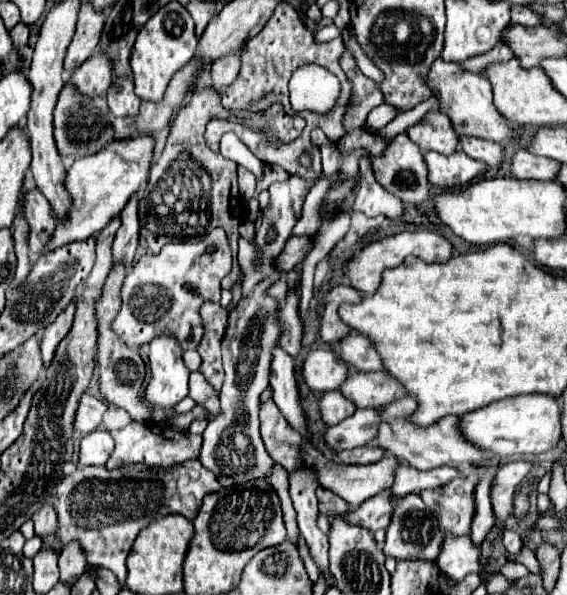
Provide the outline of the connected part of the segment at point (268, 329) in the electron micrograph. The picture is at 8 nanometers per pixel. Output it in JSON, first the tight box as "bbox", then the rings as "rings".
{"bbox":[199,177,313,483],"rings":[[[291,177],[285,183],[271,183],[269,207],[263,211],[261,225],[257,229],[255,243],[239,247],[241,265],[241,301],[229,313],[229,327],[223,339],[223,367],[225,381],[221,391],[223,413],[209,421],[203,433],[203,449],[199,457],[207,457],[207,469],[219,475],[219,441],[223,453],[223,481],[231,477],[233,483],[245,483],[251,479],[267,479],[273,459],[267,455],[261,435],[259,435],[259,395],[269,385],[273,349],[279,345],[281,325],[279,325],[279,301],[269,295],[269,287],[281,279],[281,271],[275,265],[277,255],[281,255],[295,223],[301,217],[301,207],[307,191],[313,183],[299,177]]]}

